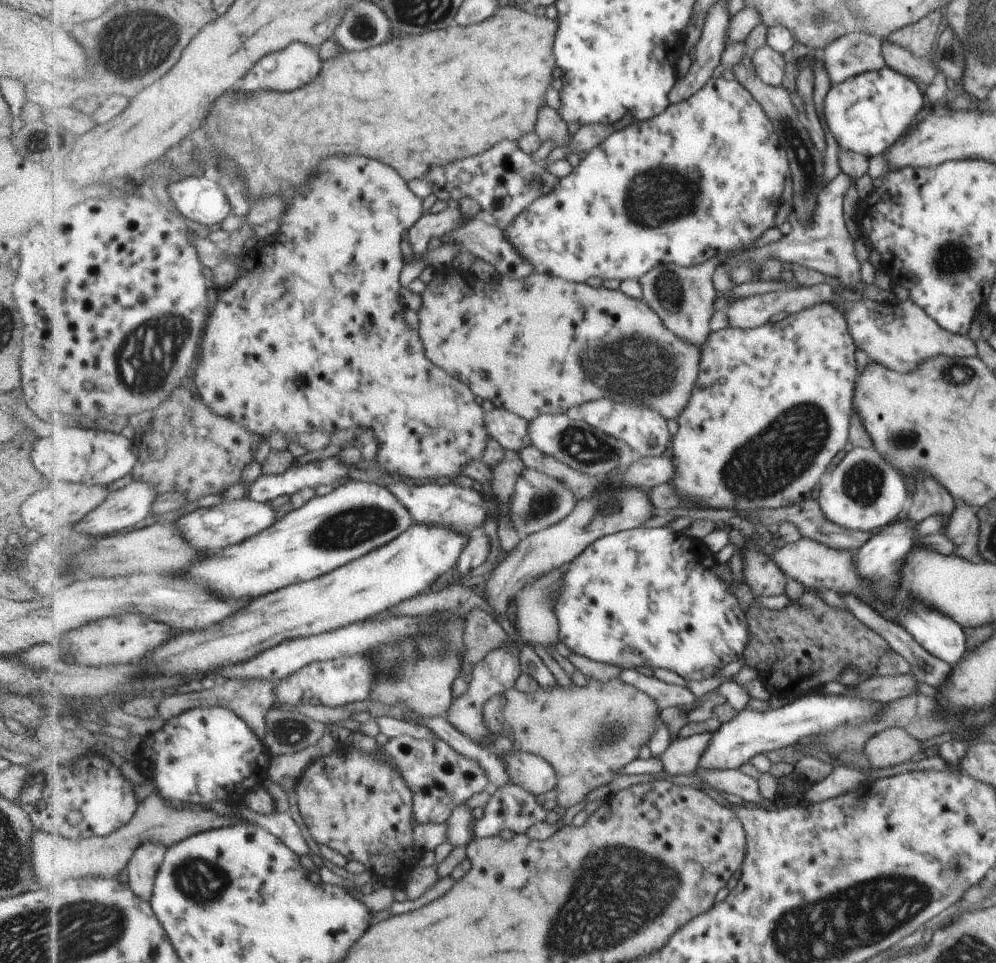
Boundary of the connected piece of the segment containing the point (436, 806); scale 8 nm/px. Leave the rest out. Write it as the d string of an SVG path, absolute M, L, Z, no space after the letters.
M351 732L346 743L385 761L392 761L392 768L402 773L405 782L415 793L415 803L412 804L412 817L416 824L443 824L451 816L452 810L461 803L467 802L473 794L490 790L490 782L486 772L477 761L460 755L450 744L439 738L436 742L417 739L409 735L398 735L381 746L375 737Z

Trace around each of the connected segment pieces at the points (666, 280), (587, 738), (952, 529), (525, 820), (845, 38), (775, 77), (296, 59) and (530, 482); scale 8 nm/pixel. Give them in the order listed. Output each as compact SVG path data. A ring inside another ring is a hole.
M769 228L751 244L740 246L741 249L733 252L730 250L713 255L713 258L692 267L682 267L677 263L661 263L659 266L653 267L649 274L643 275L639 280L642 284L644 300L678 337L703 348L712 333L709 320L713 316L713 297L715 294L713 270L715 270L715 266L727 261L725 260L727 257L735 256L739 251L742 253L762 247L770 242L778 241L781 236L782 234L777 228Z
M616 675L604 682L589 677L587 682L585 686L572 682L565 686L558 683L552 687L540 686L538 693L522 692L513 687L492 696L484 706L484 718L491 733L512 738L517 750L533 753L554 766L559 774L556 784L559 807L553 811L559 814L581 804L595 788L609 784L617 774L621 774L629 762L639 758L639 750L650 743L651 736L662 724L658 702L635 685L626 684Z
M957 503L945 528L946 537L957 546L951 554L971 561L979 559L976 549L977 533L978 520L975 508L965 503Z
M509 784L501 790L491 791L491 799L483 809L484 814L479 820L475 820L471 826L471 832L475 838L494 837L503 832L503 830L511 830L515 834L524 833L529 830L529 826L539 824L547 818L547 811L543 810L535 795L524 789L521 785Z
M857 32L840 36L835 43L822 48L820 60L830 86L885 67L880 41L876 36Z
M767 45L759 47L749 54L751 64L761 82L777 87L783 80L783 60L781 54L777 54Z
M294 42L280 51L265 55L244 76L242 85L235 89L239 93L257 93L258 91L277 91L286 93L297 90L317 78L324 67L317 49L302 42Z
M524 468L519 474L514 491L509 498L508 515L512 527L517 528L515 531L519 534L519 538L526 539L529 535L552 527L566 516L571 515L578 502L574 492L560 479Z

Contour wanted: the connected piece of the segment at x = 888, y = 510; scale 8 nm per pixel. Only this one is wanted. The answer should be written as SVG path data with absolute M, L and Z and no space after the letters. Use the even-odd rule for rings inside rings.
M853 447L821 481L817 502L825 518L841 528L875 532L906 515L909 492L905 474L889 465L875 449Z

